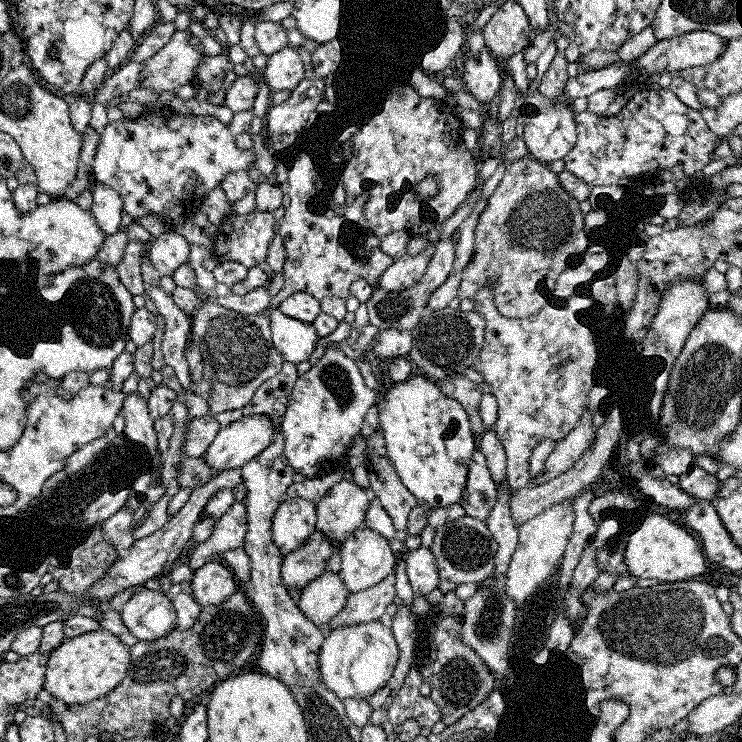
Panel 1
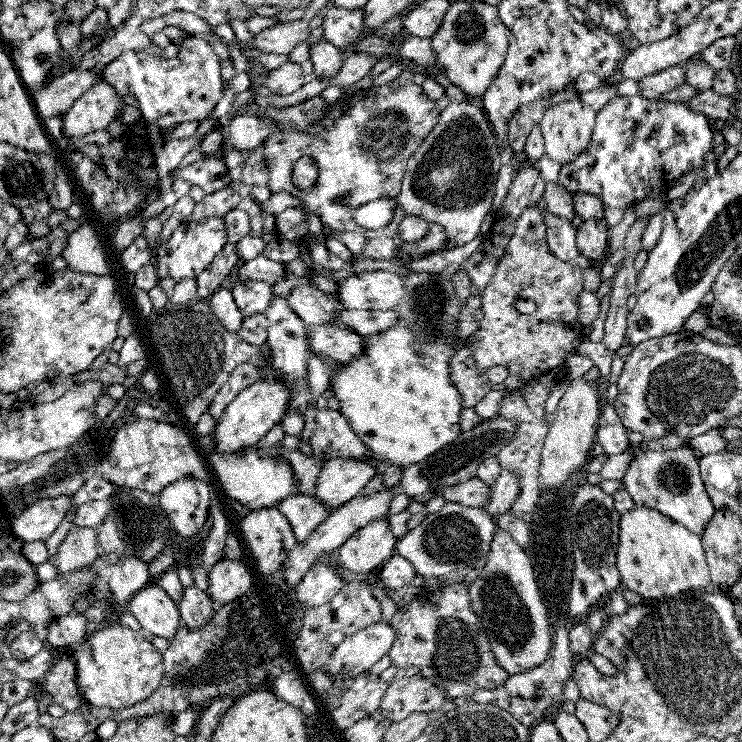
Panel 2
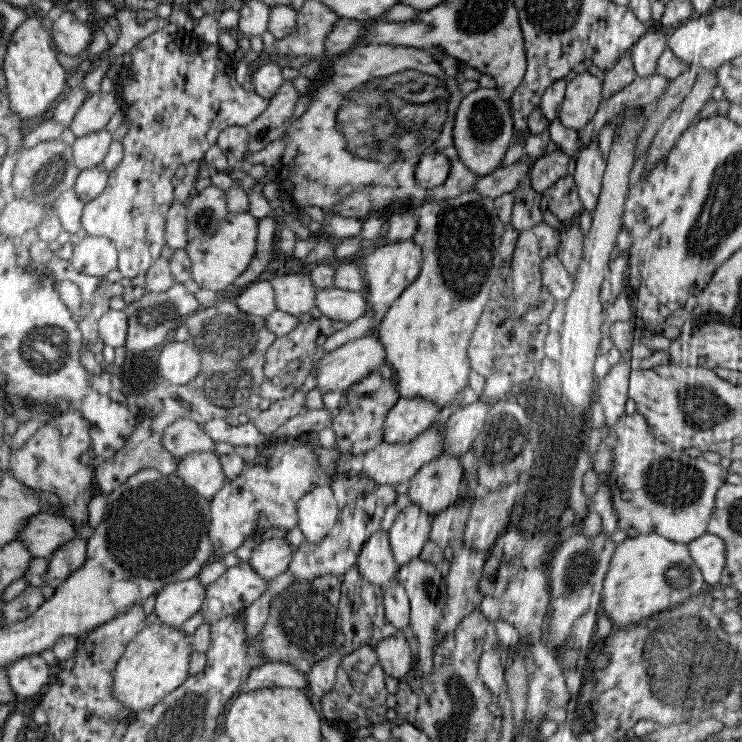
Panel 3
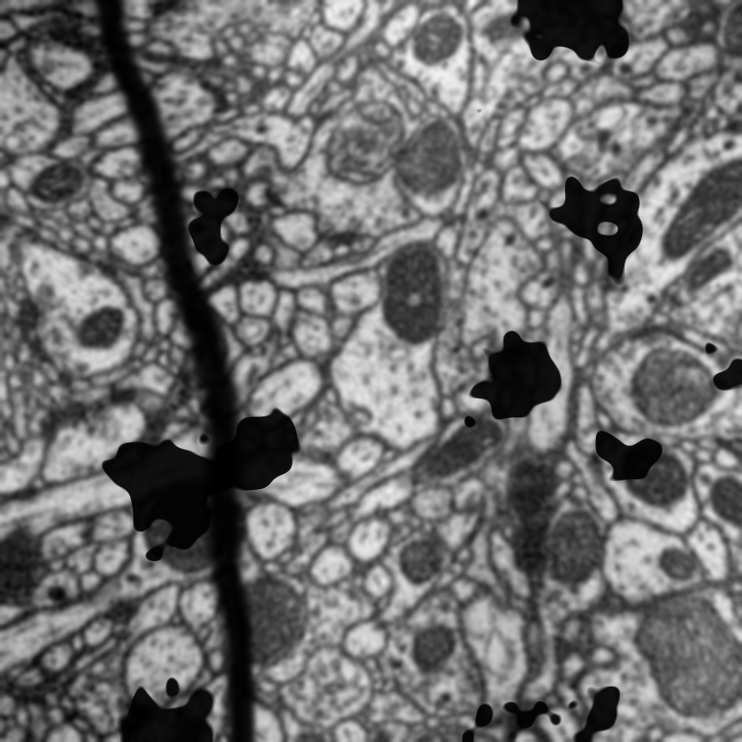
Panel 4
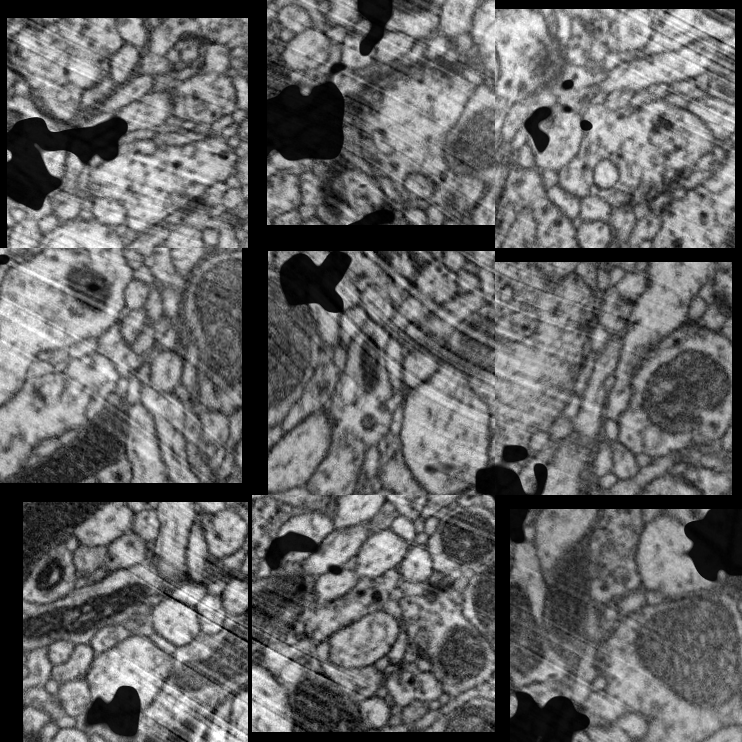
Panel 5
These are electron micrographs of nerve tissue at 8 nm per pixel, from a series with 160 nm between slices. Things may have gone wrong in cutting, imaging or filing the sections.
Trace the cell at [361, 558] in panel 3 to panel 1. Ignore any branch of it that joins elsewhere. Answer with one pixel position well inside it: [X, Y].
[319, 602]

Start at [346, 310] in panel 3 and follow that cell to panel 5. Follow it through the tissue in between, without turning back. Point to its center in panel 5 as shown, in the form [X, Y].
[417, 367]

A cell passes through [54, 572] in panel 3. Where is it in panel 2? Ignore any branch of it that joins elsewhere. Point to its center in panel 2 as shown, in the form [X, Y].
[80, 549]

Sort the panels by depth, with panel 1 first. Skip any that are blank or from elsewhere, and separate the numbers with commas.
1, 5, 2, 4, 3

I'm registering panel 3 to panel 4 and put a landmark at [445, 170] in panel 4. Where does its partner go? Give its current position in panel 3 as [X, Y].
[493, 141]

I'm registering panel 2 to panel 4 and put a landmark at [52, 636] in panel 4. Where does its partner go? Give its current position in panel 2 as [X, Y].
[16, 633]

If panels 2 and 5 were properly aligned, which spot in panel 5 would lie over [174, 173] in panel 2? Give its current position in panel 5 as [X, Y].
[215, 169]

